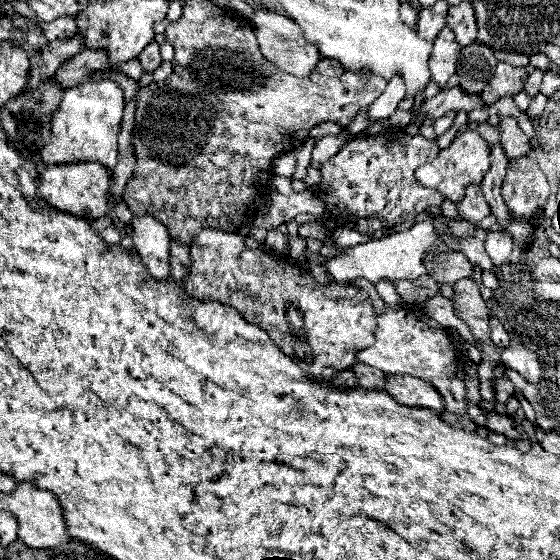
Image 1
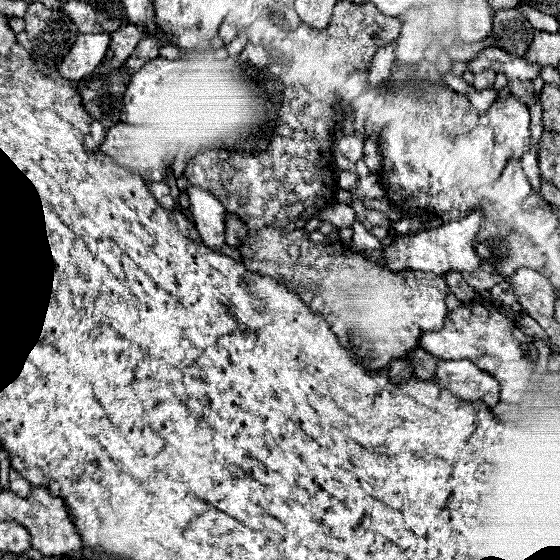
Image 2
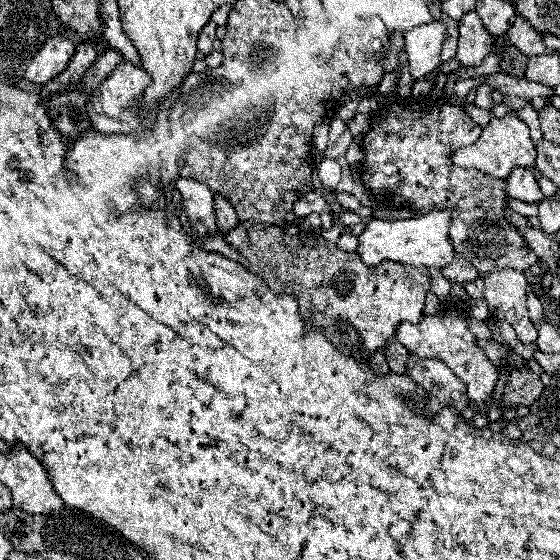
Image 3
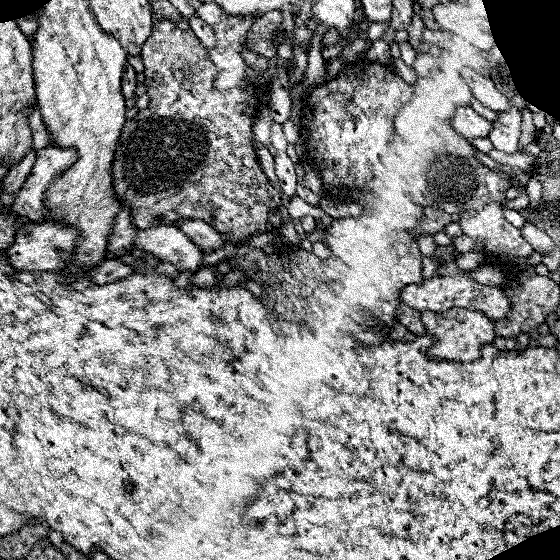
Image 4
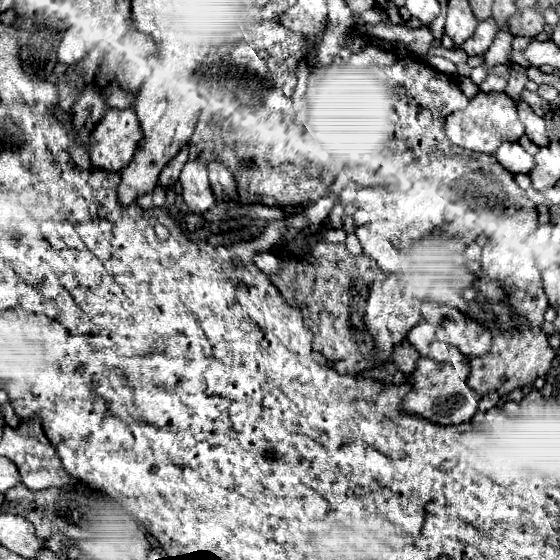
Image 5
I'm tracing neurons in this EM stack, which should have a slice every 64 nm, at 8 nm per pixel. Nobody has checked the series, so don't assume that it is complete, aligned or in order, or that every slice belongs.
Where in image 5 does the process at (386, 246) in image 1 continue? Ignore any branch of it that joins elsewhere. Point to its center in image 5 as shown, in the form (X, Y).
(382, 218)

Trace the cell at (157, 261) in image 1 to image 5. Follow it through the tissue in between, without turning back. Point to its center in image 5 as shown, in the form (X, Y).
(197, 194)

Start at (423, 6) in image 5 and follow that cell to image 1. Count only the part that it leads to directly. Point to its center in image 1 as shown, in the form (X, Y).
(385, 106)

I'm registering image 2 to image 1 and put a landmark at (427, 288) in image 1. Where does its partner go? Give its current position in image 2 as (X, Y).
(492, 275)

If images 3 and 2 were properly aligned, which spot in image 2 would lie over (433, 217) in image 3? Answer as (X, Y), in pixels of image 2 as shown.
(448, 228)

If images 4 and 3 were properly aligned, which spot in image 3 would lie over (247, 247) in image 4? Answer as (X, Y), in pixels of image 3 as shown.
(257, 230)

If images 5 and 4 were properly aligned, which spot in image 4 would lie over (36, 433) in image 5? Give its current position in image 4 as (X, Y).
(100, 558)

